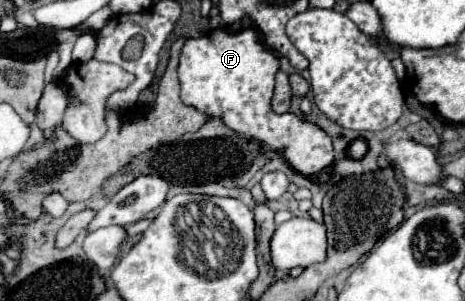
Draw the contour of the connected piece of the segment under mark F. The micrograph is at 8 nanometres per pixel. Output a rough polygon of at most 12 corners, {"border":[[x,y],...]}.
{"border":[[255,29],[185,41],[181,101],[301,175],[333,141],[273,113],[277,57]]}

